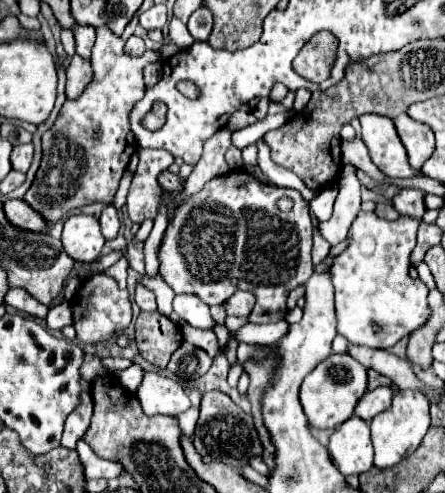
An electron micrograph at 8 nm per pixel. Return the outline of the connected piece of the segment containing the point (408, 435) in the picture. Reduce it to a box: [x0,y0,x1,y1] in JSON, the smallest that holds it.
[371,390,429,468]

